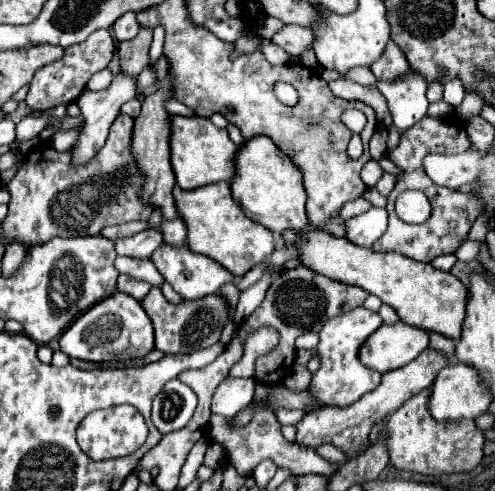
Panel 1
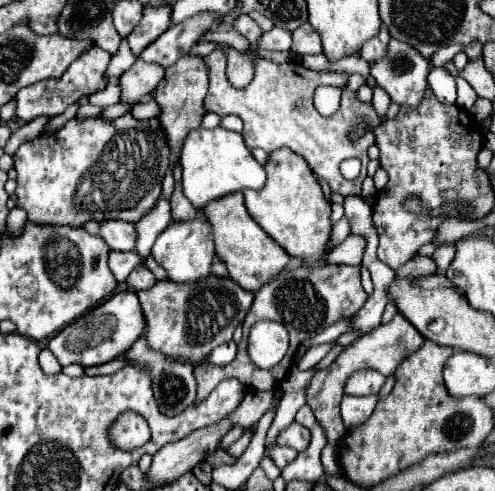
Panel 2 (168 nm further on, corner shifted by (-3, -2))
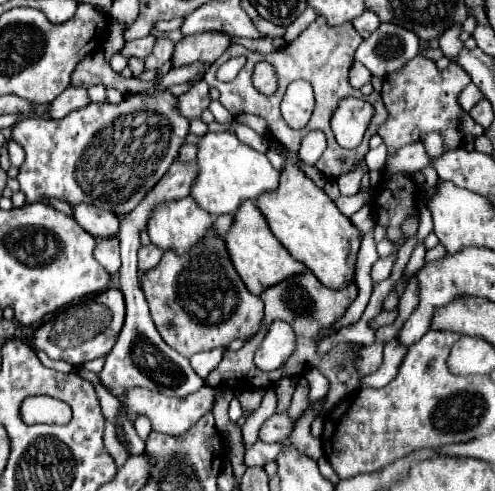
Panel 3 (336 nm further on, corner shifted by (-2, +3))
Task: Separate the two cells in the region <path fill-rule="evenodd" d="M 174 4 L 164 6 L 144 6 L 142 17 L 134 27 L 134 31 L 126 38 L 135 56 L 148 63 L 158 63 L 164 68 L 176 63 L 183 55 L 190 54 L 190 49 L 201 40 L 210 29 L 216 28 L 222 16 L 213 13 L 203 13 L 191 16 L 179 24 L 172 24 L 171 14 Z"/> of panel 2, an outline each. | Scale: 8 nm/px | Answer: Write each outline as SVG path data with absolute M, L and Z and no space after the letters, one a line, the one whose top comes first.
M174 4L164 6L144 6L142 17L134 31L126 38L135 56L139 56L144 47L157 40L172 26L171 14Z
M203 13L172 24L156 41L144 47L138 58L148 63L158 63L164 68L170 67L183 55L190 54L190 49L206 32L216 28L221 18L213 13Z

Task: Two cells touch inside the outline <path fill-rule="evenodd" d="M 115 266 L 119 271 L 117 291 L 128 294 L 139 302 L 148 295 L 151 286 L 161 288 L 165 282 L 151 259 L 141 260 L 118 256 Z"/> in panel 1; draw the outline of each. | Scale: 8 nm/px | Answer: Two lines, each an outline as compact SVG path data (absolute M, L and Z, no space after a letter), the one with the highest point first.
M118 256L115 261L119 274L128 275L134 279L149 283L149 285L161 288L165 282L162 274L152 264L152 260L131 259L130 257Z
M119 274L117 278L117 291L128 294L139 302L143 301L144 297L148 295L150 288L149 283L128 277L128 275Z

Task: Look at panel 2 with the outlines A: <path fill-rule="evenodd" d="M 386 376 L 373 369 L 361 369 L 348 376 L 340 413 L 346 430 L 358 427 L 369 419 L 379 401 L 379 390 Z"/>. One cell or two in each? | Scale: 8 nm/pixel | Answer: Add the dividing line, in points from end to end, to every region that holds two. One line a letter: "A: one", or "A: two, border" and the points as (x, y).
A: two, border (344, 394), (361, 395), (378, 394)

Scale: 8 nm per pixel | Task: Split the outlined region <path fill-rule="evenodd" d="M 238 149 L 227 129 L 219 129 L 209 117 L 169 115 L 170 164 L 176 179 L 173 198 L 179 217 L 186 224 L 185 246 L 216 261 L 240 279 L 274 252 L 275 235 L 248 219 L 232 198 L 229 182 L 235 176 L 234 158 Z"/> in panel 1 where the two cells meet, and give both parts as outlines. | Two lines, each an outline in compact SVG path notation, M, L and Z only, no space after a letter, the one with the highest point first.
M194 114L169 115L169 154L176 185L192 190L218 181L231 182L234 158L239 146L230 140L227 129L216 127L209 117Z
M218 181L192 190L184 190L176 185L173 198L179 217L186 224L185 246L193 253L216 261L238 279L274 252L275 235L244 215L232 198L229 182Z

